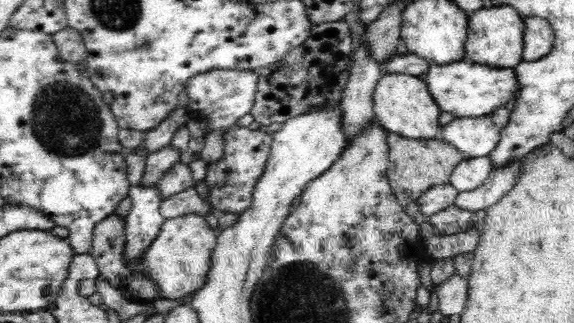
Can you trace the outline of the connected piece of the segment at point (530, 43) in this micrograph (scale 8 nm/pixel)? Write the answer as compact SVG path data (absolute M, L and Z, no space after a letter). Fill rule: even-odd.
M526 17L524 27L523 61L538 61L538 59L546 57L555 45L551 23L540 17Z

